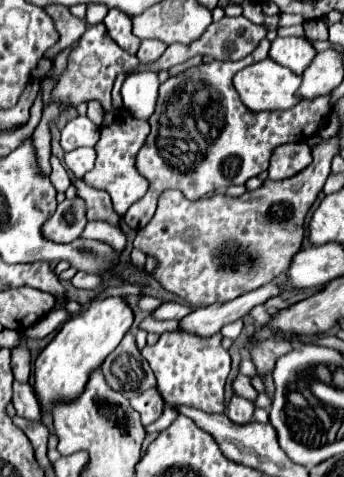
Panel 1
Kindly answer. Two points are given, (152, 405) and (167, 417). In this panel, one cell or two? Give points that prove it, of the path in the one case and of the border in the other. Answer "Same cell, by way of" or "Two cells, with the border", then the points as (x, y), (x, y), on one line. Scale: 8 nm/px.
Two cells, with the border (145, 428), (162, 415), (165, 404)

